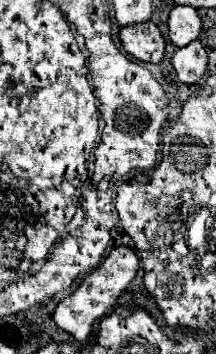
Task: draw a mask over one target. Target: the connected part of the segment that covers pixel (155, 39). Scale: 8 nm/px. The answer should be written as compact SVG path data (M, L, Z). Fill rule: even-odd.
M153 21L125 25L119 29L123 49L147 63L159 63L165 53L165 39Z

